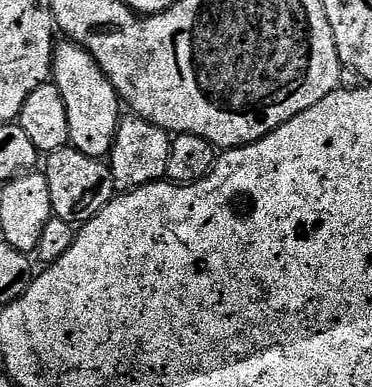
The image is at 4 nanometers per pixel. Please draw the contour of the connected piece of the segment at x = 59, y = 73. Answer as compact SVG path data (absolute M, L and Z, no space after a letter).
M57 44L52 54L52 77L62 95L62 103L66 103L71 148L91 157L107 158L122 120L121 99L100 65L81 45L63 44Z

